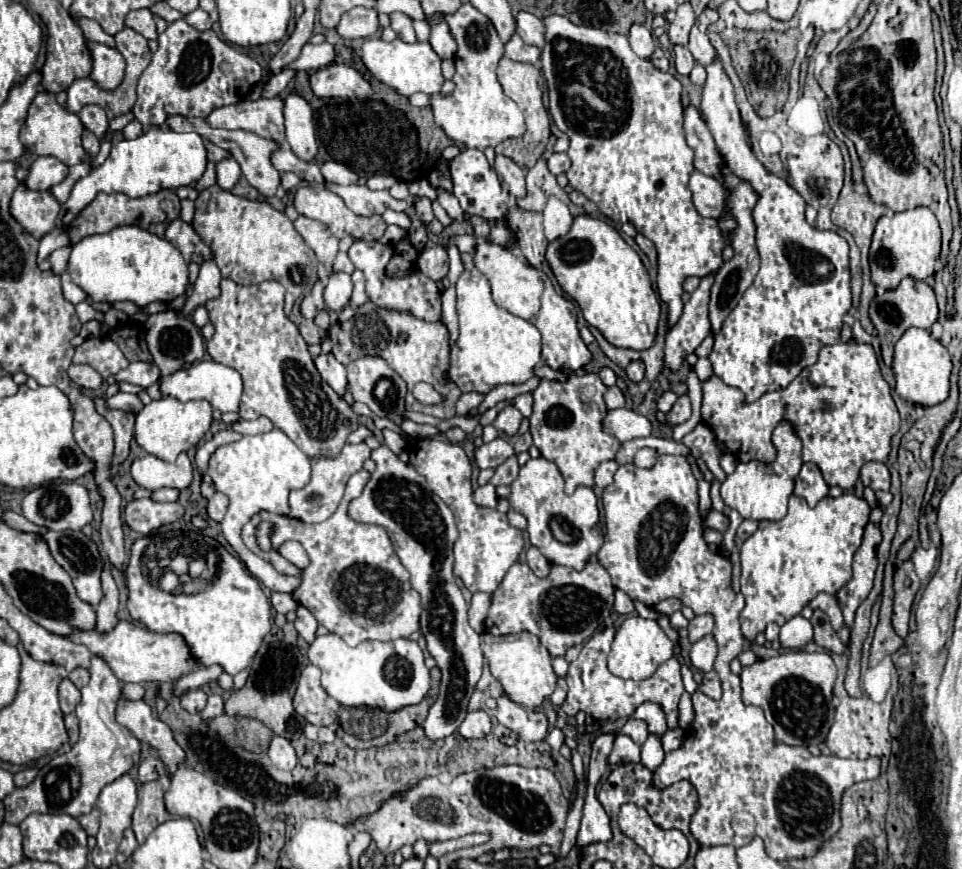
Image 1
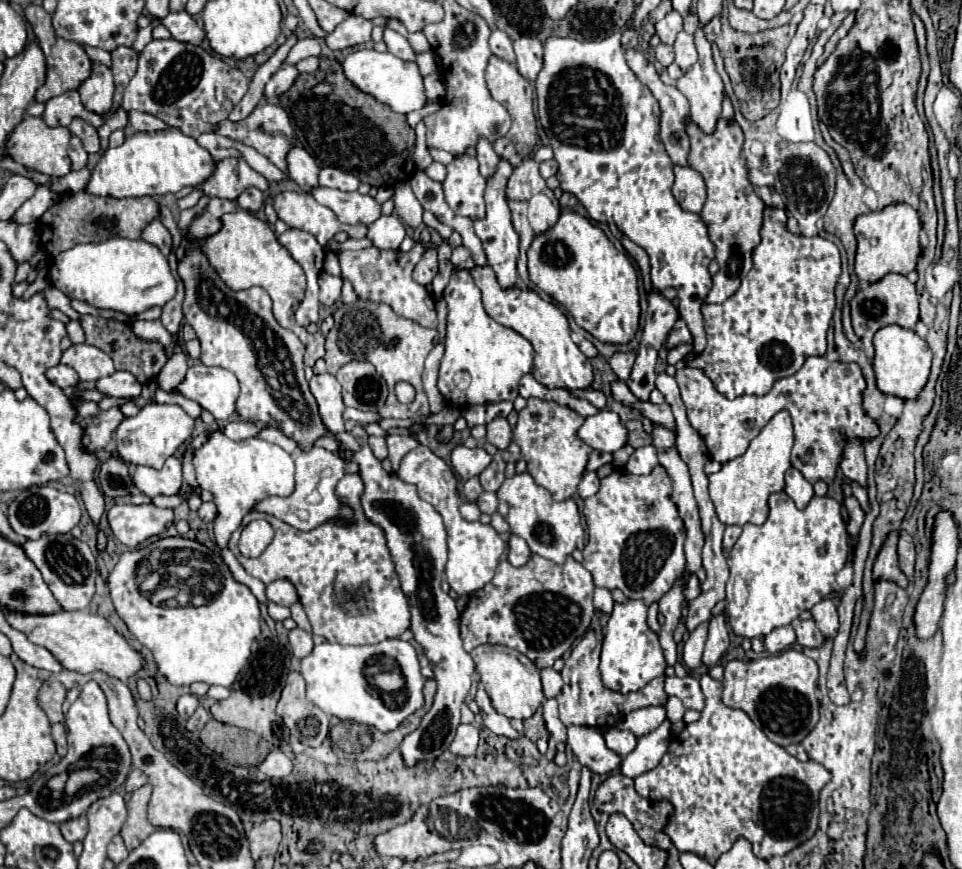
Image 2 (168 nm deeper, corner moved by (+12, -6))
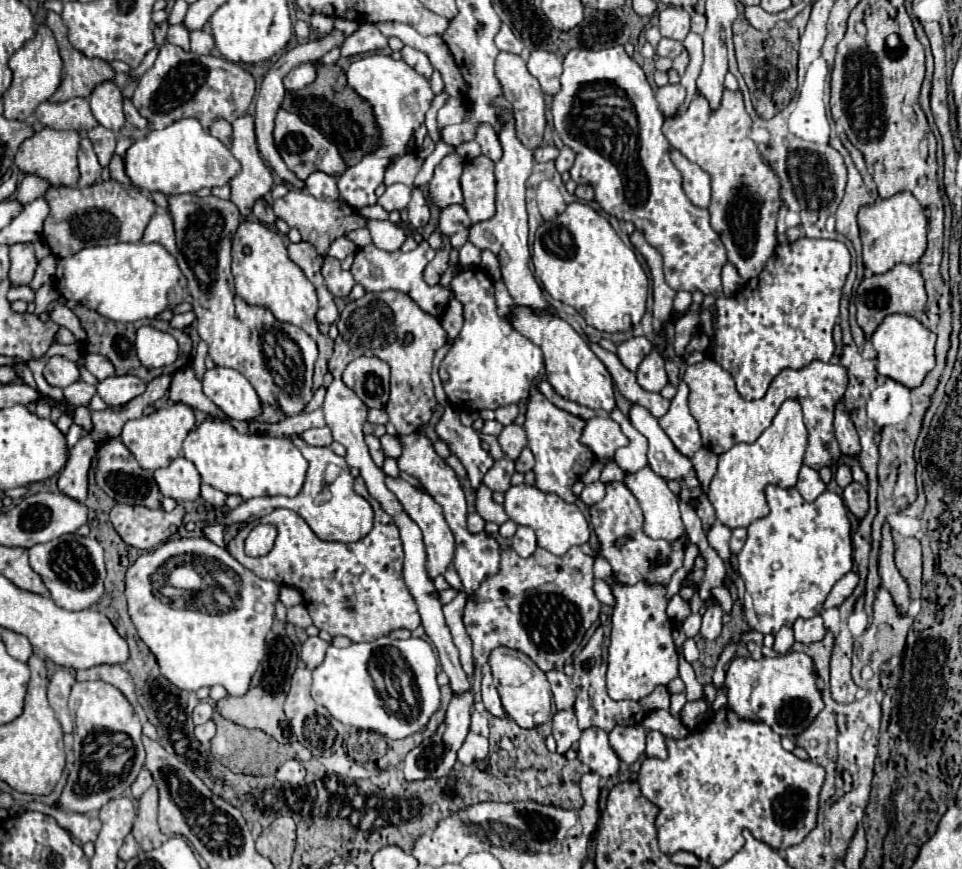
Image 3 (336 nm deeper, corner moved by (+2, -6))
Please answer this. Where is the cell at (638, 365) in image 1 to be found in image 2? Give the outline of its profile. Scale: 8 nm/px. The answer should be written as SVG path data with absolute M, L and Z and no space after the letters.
M616 352L608 362L610 362L610 368L614 370L614 374L620 378L620 380L628 380L630 372L632 372L632 366L634 366L634 360L636 360L636 354L622 354L622 352Z

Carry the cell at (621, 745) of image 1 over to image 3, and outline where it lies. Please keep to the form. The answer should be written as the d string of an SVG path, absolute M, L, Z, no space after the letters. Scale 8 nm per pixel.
M588 728L582 732L577 758L602 778L614 776L620 768L620 760L608 744L608 734L598 728Z

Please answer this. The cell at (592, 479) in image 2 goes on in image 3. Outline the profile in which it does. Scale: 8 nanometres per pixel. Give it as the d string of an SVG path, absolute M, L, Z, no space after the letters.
M592 482L588 486L584 486L582 494L580 494L580 500L586 504L586 506L592 506L596 502L600 502L604 498L604 484L602 482Z

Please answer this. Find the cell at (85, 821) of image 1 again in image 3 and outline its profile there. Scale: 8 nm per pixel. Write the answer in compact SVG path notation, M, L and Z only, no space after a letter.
M35 801L30 802L26 809L52 816L58 822L58 826L62 826L64 830L70 832L74 844L78 844L78 846L84 846L86 842L94 842L98 838L100 826L102 826L102 822L98 818L88 818L84 814L66 812L66 810L60 810L54 806L44 806L44 804Z

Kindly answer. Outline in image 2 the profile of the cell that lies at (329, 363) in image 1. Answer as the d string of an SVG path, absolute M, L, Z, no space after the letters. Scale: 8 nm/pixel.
M314 374L310 380L310 390L318 402L320 416L328 432L342 444L342 450L358 450L358 442L344 430L344 402L340 396L340 384L332 374Z

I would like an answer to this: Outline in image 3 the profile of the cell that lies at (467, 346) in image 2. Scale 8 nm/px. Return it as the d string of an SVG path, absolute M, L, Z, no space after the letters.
M480 268L462 270L450 288L464 306L464 328L440 364L450 404L462 410L496 410L526 400L534 376L544 368L542 350L498 316L494 284Z

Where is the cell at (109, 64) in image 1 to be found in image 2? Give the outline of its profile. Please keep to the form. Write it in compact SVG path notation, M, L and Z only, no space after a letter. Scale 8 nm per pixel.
M92 64L92 74L78 88L82 104L98 114L108 114L114 94L112 70L104 64Z

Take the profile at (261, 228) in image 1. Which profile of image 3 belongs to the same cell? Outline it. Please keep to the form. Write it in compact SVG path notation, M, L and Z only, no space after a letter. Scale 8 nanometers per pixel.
M244 220L238 226L238 232L232 238L232 274L236 282L236 294L250 306L262 306L274 314L278 322L288 322L304 332L308 332L320 350L314 368L314 392L322 386L322 378L328 372L326 362L332 356L332 340L318 330L316 312L318 312L318 298L312 282L304 276L304 272L288 258L286 246L280 234L268 230L260 222Z

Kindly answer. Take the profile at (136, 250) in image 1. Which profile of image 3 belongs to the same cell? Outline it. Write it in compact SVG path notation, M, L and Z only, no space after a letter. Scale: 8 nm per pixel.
M142 242L92 246L70 258L60 258L52 282L66 300L84 304L86 308L122 324L154 318L188 298L186 278L180 272L176 258L168 254L164 246Z

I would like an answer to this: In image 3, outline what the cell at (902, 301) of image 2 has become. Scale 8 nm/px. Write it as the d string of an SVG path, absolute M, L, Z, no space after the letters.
M896 264L886 274L874 274L860 282L856 290L856 308L858 308L858 324L864 330L866 336L870 336L878 324L890 316L890 314L916 314L922 312L926 306L926 290L924 280L918 272L918 268L908 264Z

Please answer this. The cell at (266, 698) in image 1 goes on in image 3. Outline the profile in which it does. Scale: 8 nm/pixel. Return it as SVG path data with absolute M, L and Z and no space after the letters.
M272 636L268 642L268 652L264 656L264 660L260 662L256 674L252 676L250 682L250 690L240 696L226 696L222 700L218 700L216 710L220 712L220 716L224 716L226 720L232 720L244 728L258 728L264 730L266 734L274 736L274 740L278 742L286 742L286 738L282 736L282 722L284 722L284 700L286 694L290 690L290 678L296 670L296 662L298 662L298 654L294 650L294 644L286 638L286 636Z

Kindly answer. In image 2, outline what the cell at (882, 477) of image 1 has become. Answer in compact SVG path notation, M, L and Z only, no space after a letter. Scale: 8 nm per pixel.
M850 440L850 444L844 448L840 468L850 482L858 482L862 488L866 488L868 466L866 466L866 460L864 460L864 448L858 440Z

